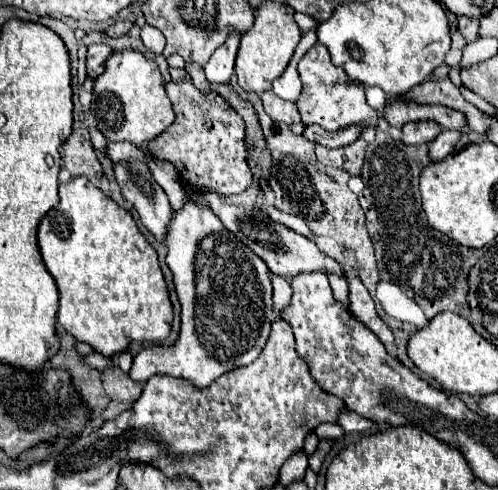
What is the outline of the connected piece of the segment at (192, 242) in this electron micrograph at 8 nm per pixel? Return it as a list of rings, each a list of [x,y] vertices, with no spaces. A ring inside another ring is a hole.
[[[187,200],[181,212],[173,214],[173,226],[169,226],[167,236],[167,266],[173,272],[175,290],[181,302],[181,330],[179,338],[173,346],[149,344],[137,352],[133,358],[133,366],[129,376],[137,382],[147,382],[153,374],[169,374],[177,378],[185,378],[195,386],[209,386],[221,374],[251,364],[263,350],[271,322],[275,320],[273,314],[273,288],[269,278],[267,264],[251,252],[247,244],[237,240],[233,232],[229,232],[223,222],[211,212],[197,208],[191,200]]]

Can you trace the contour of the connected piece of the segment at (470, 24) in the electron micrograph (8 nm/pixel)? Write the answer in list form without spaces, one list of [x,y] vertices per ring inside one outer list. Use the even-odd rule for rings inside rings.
[[[459,18],[459,32],[467,40],[467,44],[471,44],[479,38],[479,34],[477,34],[479,32],[479,22],[469,20],[469,18]]]

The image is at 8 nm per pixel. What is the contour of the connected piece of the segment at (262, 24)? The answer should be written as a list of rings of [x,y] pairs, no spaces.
[[[263,2],[255,10],[253,28],[241,38],[241,46],[237,52],[237,64],[235,64],[239,86],[245,92],[255,92],[259,96],[271,90],[271,82],[285,72],[299,42],[301,42],[301,30],[293,20],[293,10],[277,2]]]

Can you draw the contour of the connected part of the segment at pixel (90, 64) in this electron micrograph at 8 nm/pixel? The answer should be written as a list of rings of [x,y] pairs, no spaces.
[[[93,44],[93,46],[89,46],[89,52],[87,52],[87,76],[91,76],[91,78],[101,76],[105,72],[107,58],[113,52],[115,50],[109,48],[107,44]]]

